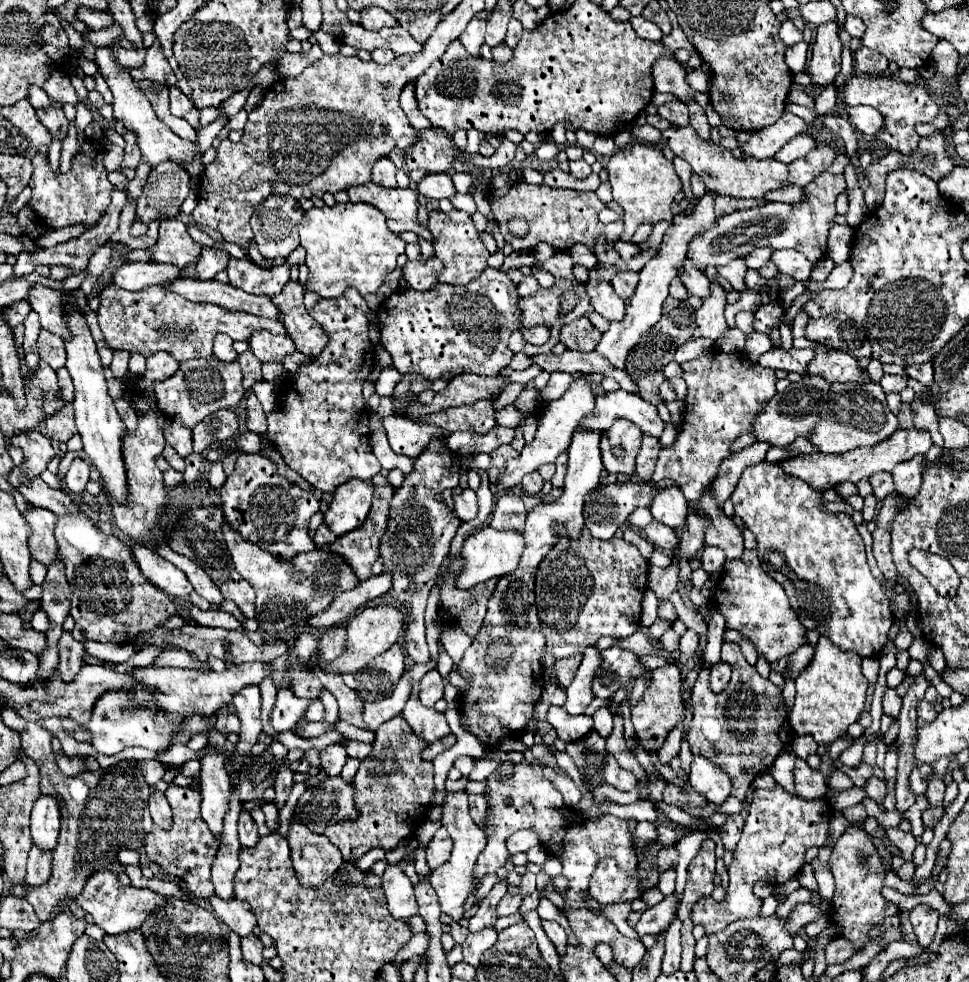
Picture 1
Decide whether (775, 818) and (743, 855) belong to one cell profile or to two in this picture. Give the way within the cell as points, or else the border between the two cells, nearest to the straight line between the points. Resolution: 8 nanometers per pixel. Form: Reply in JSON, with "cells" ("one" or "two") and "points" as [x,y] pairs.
{"cells":"one","points":[[769,836]]}

